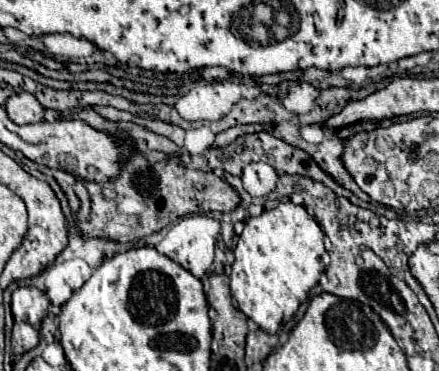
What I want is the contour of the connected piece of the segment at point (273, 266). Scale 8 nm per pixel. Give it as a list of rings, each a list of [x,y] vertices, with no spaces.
[[[280,202],[278,208],[248,218],[231,265],[230,290],[238,308],[264,332],[276,334],[280,324],[294,316],[298,306],[308,298],[310,288],[318,282],[326,266],[324,254],[324,232],[304,206]]]

